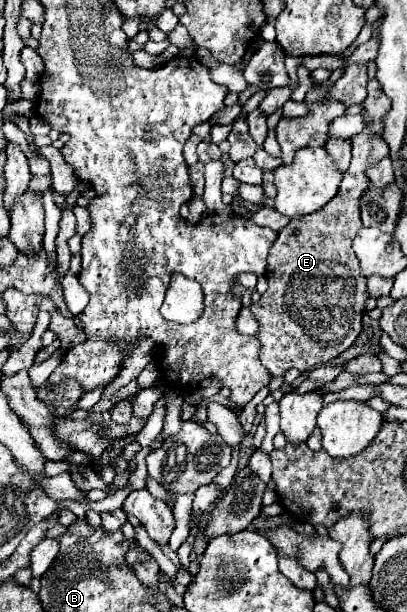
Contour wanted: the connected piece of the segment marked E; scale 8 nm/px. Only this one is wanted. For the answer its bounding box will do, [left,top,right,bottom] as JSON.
[250,126,388,378]

